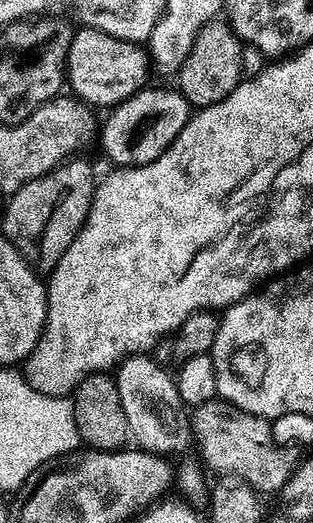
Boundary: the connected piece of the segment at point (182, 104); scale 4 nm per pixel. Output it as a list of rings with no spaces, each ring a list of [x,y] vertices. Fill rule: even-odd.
[[[141,88],[126,100],[122,100],[117,106],[107,111],[108,119],[103,119],[98,130],[98,142],[104,149],[104,154],[116,168],[125,166],[145,166],[162,152],[182,132],[182,128],[188,123],[190,107],[188,102],[180,95],[179,89],[172,90],[148,90]]]

